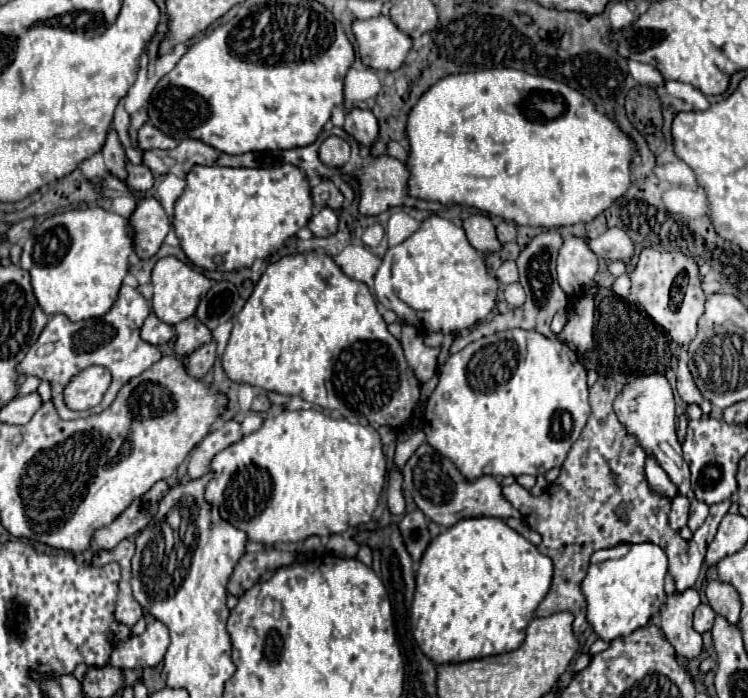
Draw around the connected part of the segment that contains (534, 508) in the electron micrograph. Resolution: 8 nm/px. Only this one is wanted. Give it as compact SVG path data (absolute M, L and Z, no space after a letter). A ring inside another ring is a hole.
M600 376L596 380L596 384L590 388L590 418L588 424L584 426L580 438L574 442L574 446L568 452L568 458L562 464L562 474L558 476L558 480L554 484L548 486L548 490L544 490L542 496L532 496L530 490L522 488L520 484L512 484L512 486L504 486L502 494L506 500L510 500L510 504L524 516L526 524L538 532L542 536L542 544L538 546L538 550L548 556L554 562L554 578L552 578L552 586L548 596L540 602L536 616L552 616L556 612L564 612L570 610L576 620L574 620L574 632L582 634L588 628L588 620L586 620L586 600L584 594L580 590L580 584L588 572L588 564L590 564L590 556L594 550L600 548L614 548L616 544L640 544L640 542L652 542L656 546L660 546L666 556L668 556L668 566L670 566L670 574L676 580L676 592L682 592L686 588L692 588L694 582L698 580L698 574L702 570L704 564L704 556L706 556L706 548L708 544L714 540L718 530L720 520L724 518L724 514L730 510L732 502L724 500L717 504L713 504L709 508L709 515L703 525L694 532L692 540L682 540L678 532L674 532L668 524L668 508L672 506L670 498L664 498L656 492L650 490L646 474L644 474L644 460L646 454L640 448L636 436L632 436L624 424L620 424L616 412L614 412L614 400L616 396L624 390L624 384L614 380L612 376ZM630 506L630 514L628 520L624 520L624 512L628 512ZM622 510L622 516L618 516L616 512Z

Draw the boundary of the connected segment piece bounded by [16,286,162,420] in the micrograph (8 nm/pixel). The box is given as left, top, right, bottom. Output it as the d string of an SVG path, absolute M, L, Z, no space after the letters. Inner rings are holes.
M130 286L120 288L118 300L114 302L112 310L100 318L72 322L64 314L54 314L50 318L50 322L44 326L44 332L38 336L36 344L32 344L32 348L28 350L26 358L18 364L16 372L22 376L36 376L44 382L50 382L52 402L62 420L74 420L74 418L82 418L82 416L90 416L90 414L100 414L102 410L110 408L112 400L116 400L120 388L124 384L128 384L128 380L140 376L140 372L148 370L152 364L156 364L156 360L162 358L162 352L158 350L158 346L152 346L152 344L140 340L140 324L144 324L148 314L150 314L150 306L148 306L146 298L136 288L130 288ZM44 344L52 344L52 350L48 354L40 356L38 348ZM94 364L106 366L112 372L112 384L110 384L108 392L104 394L104 398L98 406L94 406L86 412L68 410L66 404L62 402L64 386L70 382L70 378L74 374L78 374L80 370L90 368Z

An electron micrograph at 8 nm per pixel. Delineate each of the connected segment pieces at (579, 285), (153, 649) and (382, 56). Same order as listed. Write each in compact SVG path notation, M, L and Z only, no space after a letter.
M570 236L564 240L556 259L557 280L566 294L578 296L592 282L598 270L598 258L584 238Z
M152 620L144 634L128 638L124 644L120 642L110 654L110 664L116 668L148 668L162 662L170 644L168 628Z
M388 16L356 20L352 24L352 32L358 40L358 50L366 66L388 72L404 66L412 48L412 38L406 32L400 32Z

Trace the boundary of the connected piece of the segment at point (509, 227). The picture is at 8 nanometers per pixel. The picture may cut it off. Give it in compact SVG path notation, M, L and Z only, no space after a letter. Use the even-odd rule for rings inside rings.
M500 222L496 226L496 234L498 234L498 240L502 244L512 242L512 240L516 240L516 224L512 224L512 222Z

